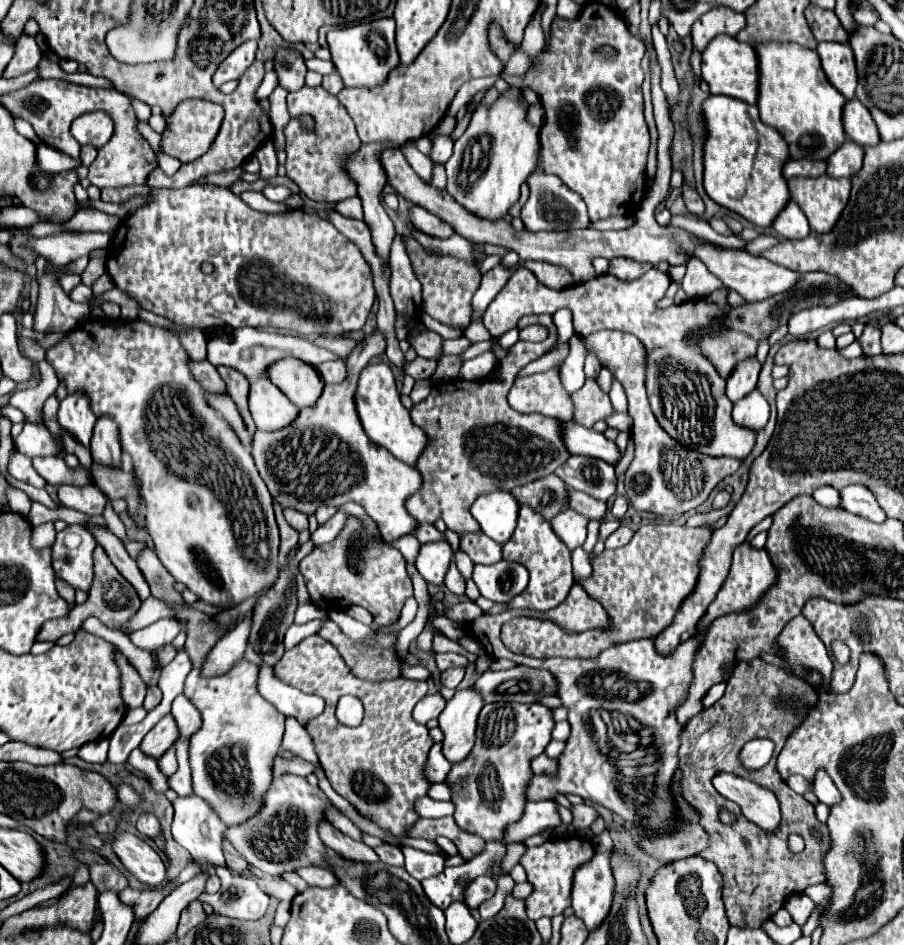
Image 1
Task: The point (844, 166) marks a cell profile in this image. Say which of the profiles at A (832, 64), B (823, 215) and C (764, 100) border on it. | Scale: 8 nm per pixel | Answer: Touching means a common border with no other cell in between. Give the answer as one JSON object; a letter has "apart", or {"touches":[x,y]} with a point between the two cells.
{"A":"apart","B":{"touches":[837,177]},"C":{"touches":[835,149]}}

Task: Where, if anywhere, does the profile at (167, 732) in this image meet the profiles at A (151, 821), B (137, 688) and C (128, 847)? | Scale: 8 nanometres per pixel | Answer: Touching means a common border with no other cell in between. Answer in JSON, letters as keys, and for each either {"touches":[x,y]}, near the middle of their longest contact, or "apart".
{"A":"apart","B":"apart","C":"apart"}

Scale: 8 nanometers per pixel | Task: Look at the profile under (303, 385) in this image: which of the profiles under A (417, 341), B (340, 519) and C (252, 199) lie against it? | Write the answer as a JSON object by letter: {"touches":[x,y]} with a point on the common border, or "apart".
{"A":"apart","B":"apart","C":"apart"}

